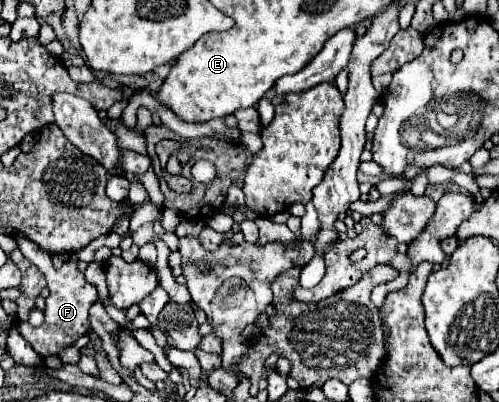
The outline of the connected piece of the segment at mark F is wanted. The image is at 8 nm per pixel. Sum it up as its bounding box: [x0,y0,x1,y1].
[16,234,98,356]

